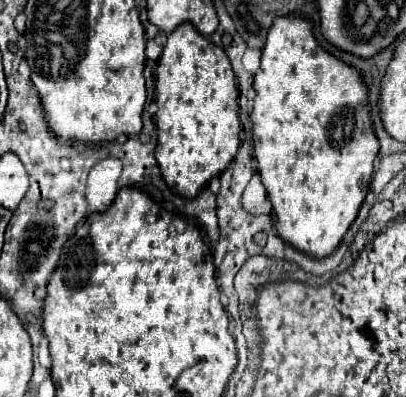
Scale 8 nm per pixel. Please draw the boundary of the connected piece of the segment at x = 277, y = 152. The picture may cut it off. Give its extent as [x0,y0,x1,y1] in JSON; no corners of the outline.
[249,16,379,258]

